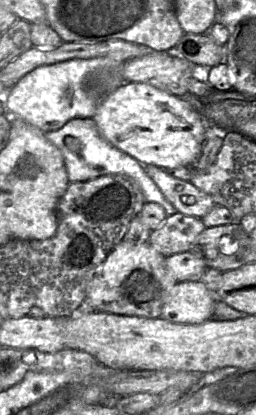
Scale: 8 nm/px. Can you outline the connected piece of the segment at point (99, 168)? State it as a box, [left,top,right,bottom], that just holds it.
[44,118,178,216]

